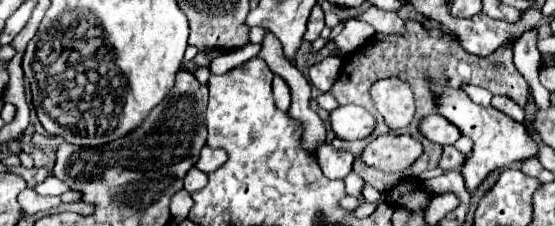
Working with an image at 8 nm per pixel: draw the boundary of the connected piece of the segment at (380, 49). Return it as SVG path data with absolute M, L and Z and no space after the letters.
M408 21L406 23L406 35L402 35L402 37L396 37L396 35L374 35L374 39L370 39L362 49L358 49L354 55L344 59L342 73L340 73L340 77L334 83L330 93L336 97L338 103L360 105L360 107L368 109L376 119L376 129L374 129L372 135L362 140L350 142L350 145L346 145L346 141L342 141L342 139L334 139L332 145L338 147L338 149L344 149L344 151L350 151L355 158L353 171L360 175L365 182L372 185L372 187L376 187L378 191L388 191L388 189L392 189L392 185L398 183L398 173L382 173L382 171L362 163L362 149L379 135L389 132L389 128L386 126L382 116L374 108L374 101L370 97L372 83L378 81L378 79L384 79L384 77L400 77L400 79L408 81L414 92L414 99L416 99L416 115L414 115L414 119L403 131L410 133L416 141L422 143L424 153L422 153L422 157L418 157L418 161L414 161L414 165L410 169L406 169L406 173L410 173L410 175L420 175L426 169L438 167L440 153L442 153L438 143L428 141L418 131L420 117L436 113L434 95L432 95L432 91L428 87L430 81L440 83L440 85L450 85L450 87L462 87L466 81L474 83L474 85L482 85L492 95L506 95L506 97L514 99L520 107L526 107L526 101L528 101L528 95L530 95L526 79L518 73L518 69L512 63L512 45L510 43L502 45L500 49L496 49L488 57L476 57L476 55L466 53L454 37L442 33L440 29L426 29L420 23L416 23L416 21Z

